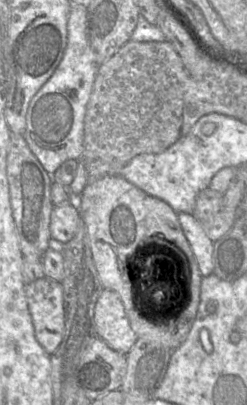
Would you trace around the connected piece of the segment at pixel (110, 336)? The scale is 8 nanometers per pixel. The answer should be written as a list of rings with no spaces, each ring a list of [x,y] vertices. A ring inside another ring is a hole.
[[[103,289],[94,309],[96,334],[111,349],[126,355],[138,336],[131,328],[122,300],[112,290]]]

